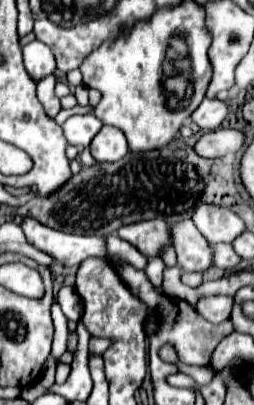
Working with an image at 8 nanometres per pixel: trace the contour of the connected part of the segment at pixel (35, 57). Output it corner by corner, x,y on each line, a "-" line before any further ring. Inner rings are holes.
34,40
34,42
26,44
22,50
24,50
24,68
32,80
38,82
56,70
56,62
52,58
52,52
42,42

